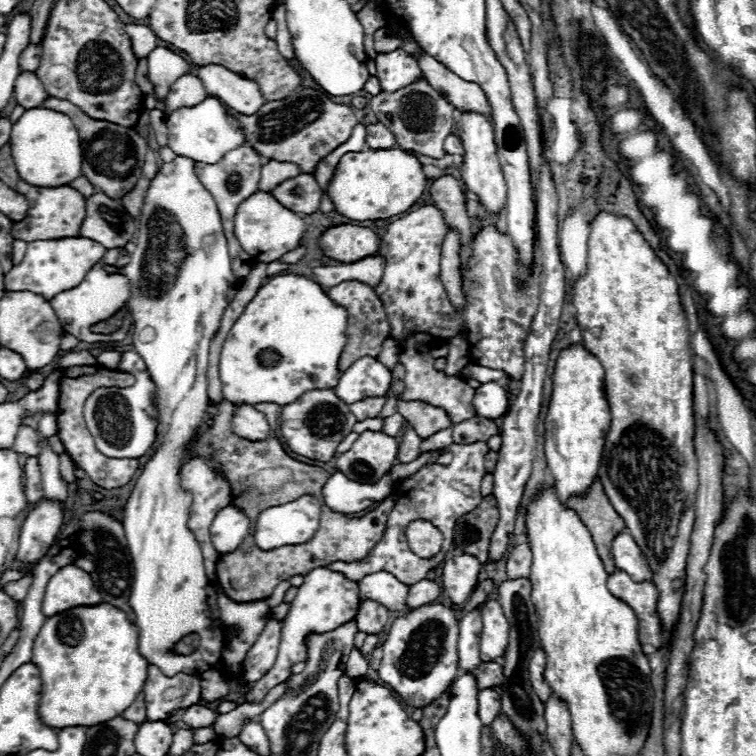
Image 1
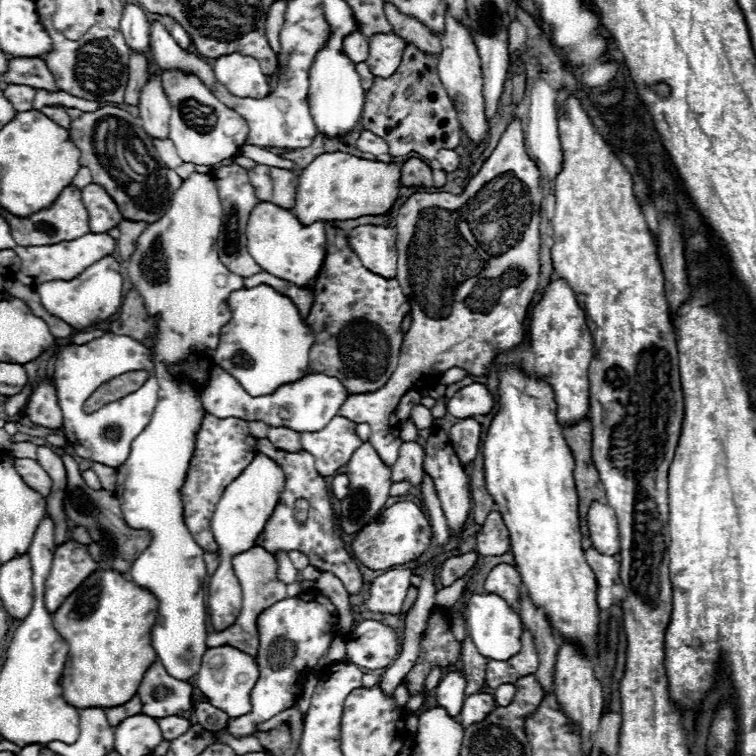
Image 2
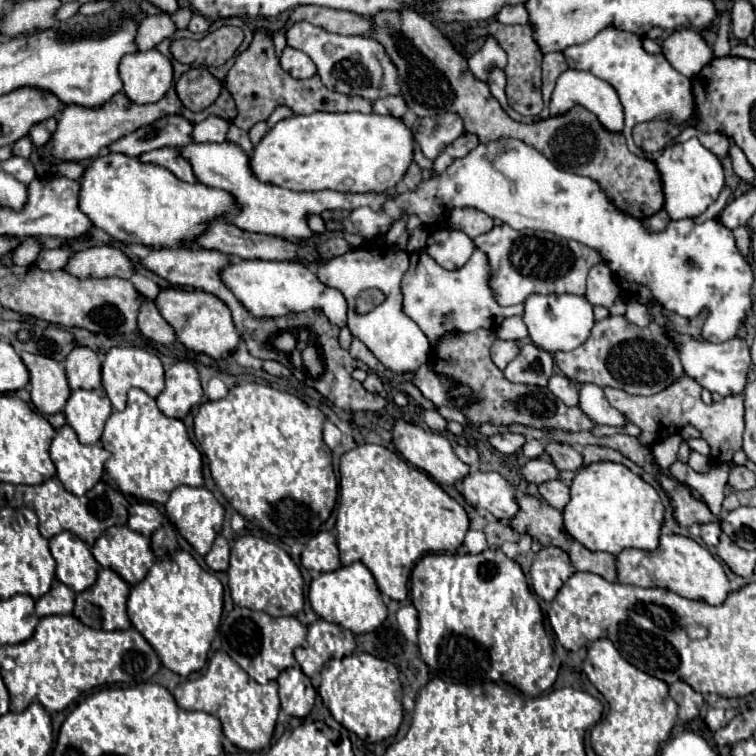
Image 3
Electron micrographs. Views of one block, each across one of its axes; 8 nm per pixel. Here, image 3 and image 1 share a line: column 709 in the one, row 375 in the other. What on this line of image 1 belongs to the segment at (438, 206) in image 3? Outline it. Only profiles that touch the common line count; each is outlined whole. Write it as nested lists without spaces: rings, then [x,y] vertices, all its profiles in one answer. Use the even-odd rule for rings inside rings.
[[[296,274],[272,276],[248,302],[222,346],[220,380],[224,398],[232,404],[254,406],[272,402],[284,406],[298,400],[306,390],[334,388],[342,376],[338,370],[338,358],[346,344],[346,322],[346,310],[336,306],[310,278]]]

